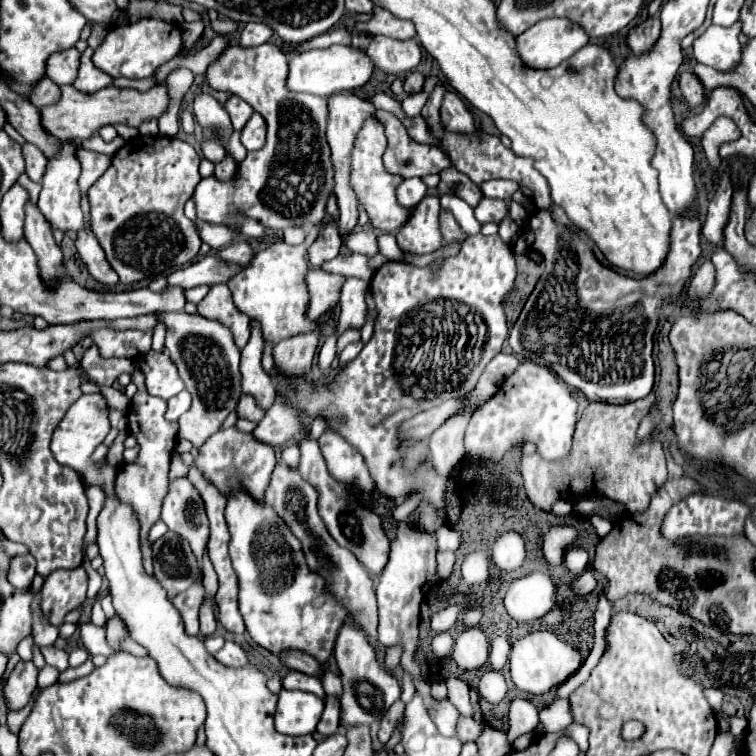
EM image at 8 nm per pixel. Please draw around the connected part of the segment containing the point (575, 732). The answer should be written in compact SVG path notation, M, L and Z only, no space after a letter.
M572 722L572 724L566 728L566 734L568 734L572 740L578 742L578 746L580 746L582 752L588 750L588 728L584 728L584 726Z

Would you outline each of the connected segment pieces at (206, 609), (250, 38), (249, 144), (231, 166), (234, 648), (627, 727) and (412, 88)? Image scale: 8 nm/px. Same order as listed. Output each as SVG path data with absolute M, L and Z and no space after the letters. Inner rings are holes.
M204 600L200 610L200 634L208 636L216 630L216 618L214 618L214 602Z
M250 22L250 24L246 24L246 28L240 34L240 44L242 46L258 46L258 44L268 42L272 34L274 34L274 30L268 24Z
M254 112L242 130L242 144L248 150L260 150L264 142L266 142L266 122L260 114Z
M226 152L226 158L224 158L222 162L218 162L218 164L216 164L214 176L216 176L216 178L220 178L220 180L228 180L228 178L232 178L234 170L236 170L236 162L234 162L234 158Z
M226 642L214 656L224 666L244 666L244 664L248 664L246 652L238 644L234 644L234 642Z
M630 720L628 724L624 722L624 726L622 726L622 738L626 738L626 740L636 740L636 738L640 738L642 734L644 734L644 724L640 724L640 722L634 722L634 720Z
M410 72L408 76L406 76L406 84L404 84L404 90L408 92L408 94L418 94L418 92L422 92L422 88L424 88L424 76L420 74L420 72Z

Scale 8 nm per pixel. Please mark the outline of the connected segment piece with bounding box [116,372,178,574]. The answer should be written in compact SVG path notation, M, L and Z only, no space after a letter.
M142 372L132 374L132 382L138 386L138 392L132 398L132 406L128 408L128 430L134 434L134 438L140 444L140 452L132 464L124 464L116 476L116 496L130 504L138 522L140 522L140 542L143 553L143 564L145 571L152 574L152 556L150 556L150 544L146 542L146 534L150 526L160 518L160 506L168 492L168 468L170 458L176 446L176 432L178 422L168 422L164 418L166 414L166 400L150 396L144 390L144 376Z

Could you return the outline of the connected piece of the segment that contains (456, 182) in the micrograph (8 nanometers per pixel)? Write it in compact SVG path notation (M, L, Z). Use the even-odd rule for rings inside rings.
M446 168L440 172L440 184L436 188L438 196L450 194L450 196L458 196L464 202L468 202L472 208L478 206L478 202L484 198L482 190L478 184L474 184L466 174L462 174L456 168Z

